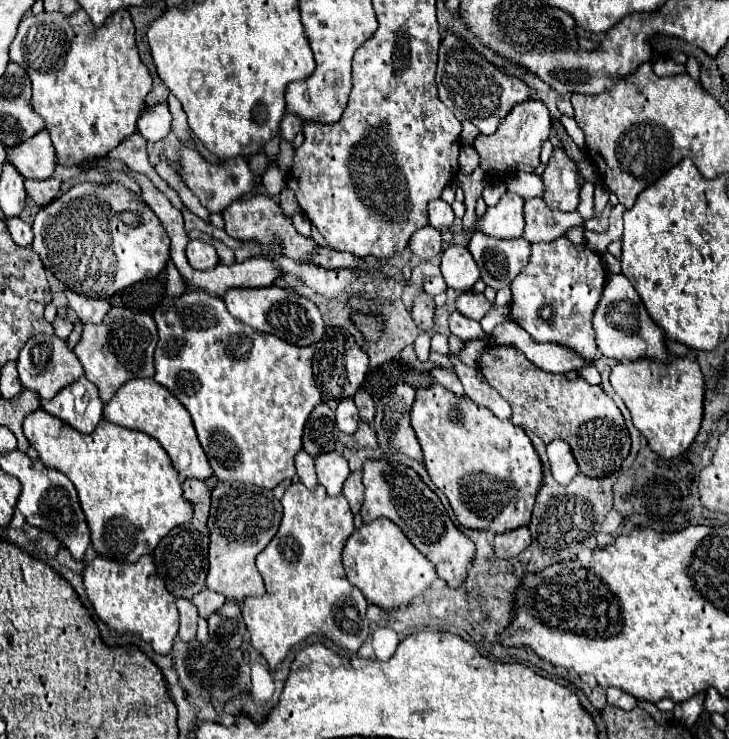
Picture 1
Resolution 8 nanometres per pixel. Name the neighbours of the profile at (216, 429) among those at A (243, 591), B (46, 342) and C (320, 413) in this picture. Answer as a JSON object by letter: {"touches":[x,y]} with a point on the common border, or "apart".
{"A":{"touches":[247,483]},"B":"apart","C":{"touches":[306,423]}}

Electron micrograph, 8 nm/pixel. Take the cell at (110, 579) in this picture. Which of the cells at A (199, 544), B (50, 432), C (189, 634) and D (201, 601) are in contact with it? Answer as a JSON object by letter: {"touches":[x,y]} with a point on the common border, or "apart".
{"A":{"touches":[161,577]},"B":{"touches":[123,562]},"C":{"touches":[179,617]},"D":"apart"}

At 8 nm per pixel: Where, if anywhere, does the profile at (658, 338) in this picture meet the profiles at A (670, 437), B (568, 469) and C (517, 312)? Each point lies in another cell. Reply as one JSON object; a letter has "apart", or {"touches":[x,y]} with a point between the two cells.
{"A":{"touches":[646,357]},"B":"apart","C":{"touches":[594,313]}}

